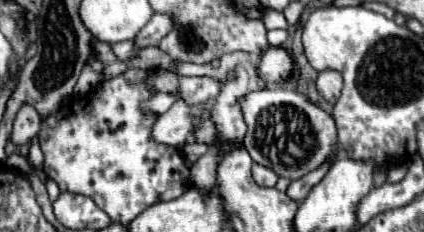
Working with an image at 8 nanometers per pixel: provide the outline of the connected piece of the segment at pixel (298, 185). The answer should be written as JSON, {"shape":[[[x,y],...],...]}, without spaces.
{"shape":[[[324,164],[324,168],[318,168],[316,172],[308,172],[308,176],[304,176],[304,178],[300,178],[300,180],[294,180],[294,182],[290,182],[290,186],[288,186],[286,194],[288,194],[292,200],[302,202],[302,200],[308,196],[310,188],[312,188],[312,186],[316,186],[316,184],[322,180],[322,176],[324,176],[326,172],[328,172],[328,164]]]}

